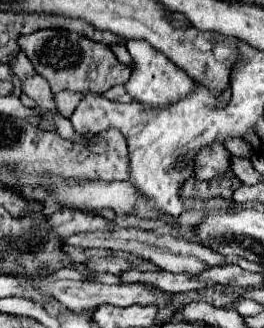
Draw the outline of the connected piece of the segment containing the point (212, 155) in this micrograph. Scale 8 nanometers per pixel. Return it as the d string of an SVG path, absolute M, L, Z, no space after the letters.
M212 143L212 147L204 147L204 151L196 153L196 179L212 179L226 171L230 171L230 153L224 145Z

